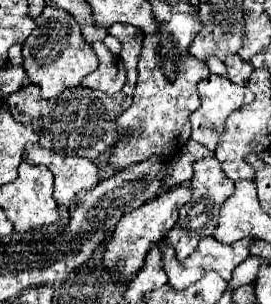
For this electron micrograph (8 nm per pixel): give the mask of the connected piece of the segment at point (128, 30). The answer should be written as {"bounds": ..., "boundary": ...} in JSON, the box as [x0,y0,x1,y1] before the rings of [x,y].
{"bounds":[109,23,143,95],"boundary":[[[115,23],[113,27],[109,27],[109,35],[115,35],[123,45],[123,49],[119,53],[121,61],[127,69],[127,83],[123,87],[123,93],[133,95],[135,79],[137,79],[137,59],[139,59],[141,49],[143,49],[143,31],[133,27],[133,25]]]}

